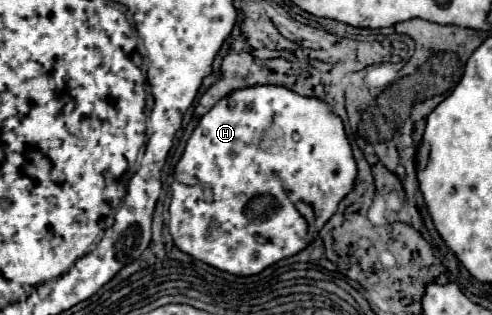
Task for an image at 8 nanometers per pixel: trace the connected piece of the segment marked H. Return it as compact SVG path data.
M275 85L247 87L223 97L201 117L185 145L179 167L209 187L211 201L203 197L199 187L173 183L169 233L175 245L207 265L241 277L257 275L279 259L305 249L309 245L309 223L307 215L301 213L303 205L311 209L315 223L325 223L335 213L339 201L353 189L357 175L357 165L341 119L323 101L301 97Z

